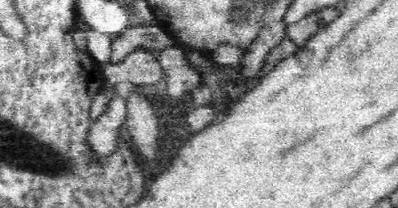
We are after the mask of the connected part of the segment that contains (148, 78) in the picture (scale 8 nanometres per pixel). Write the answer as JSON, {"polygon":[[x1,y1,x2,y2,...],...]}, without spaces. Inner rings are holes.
{"polygon":[[143,48,131,50,119,63,107,63,102,71,108,84,113,85,121,81,156,85,163,75,156,52]]}

